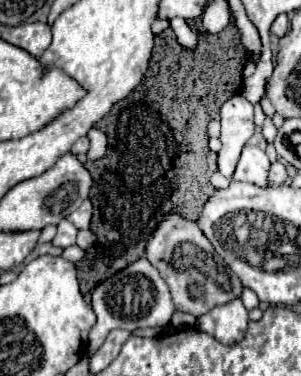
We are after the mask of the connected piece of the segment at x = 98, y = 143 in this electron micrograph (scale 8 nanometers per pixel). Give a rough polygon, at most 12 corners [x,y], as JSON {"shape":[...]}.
{"shape":[[91,128],[87,136],[91,148],[89,160],[105,156],[107,136],[97,128]]}

